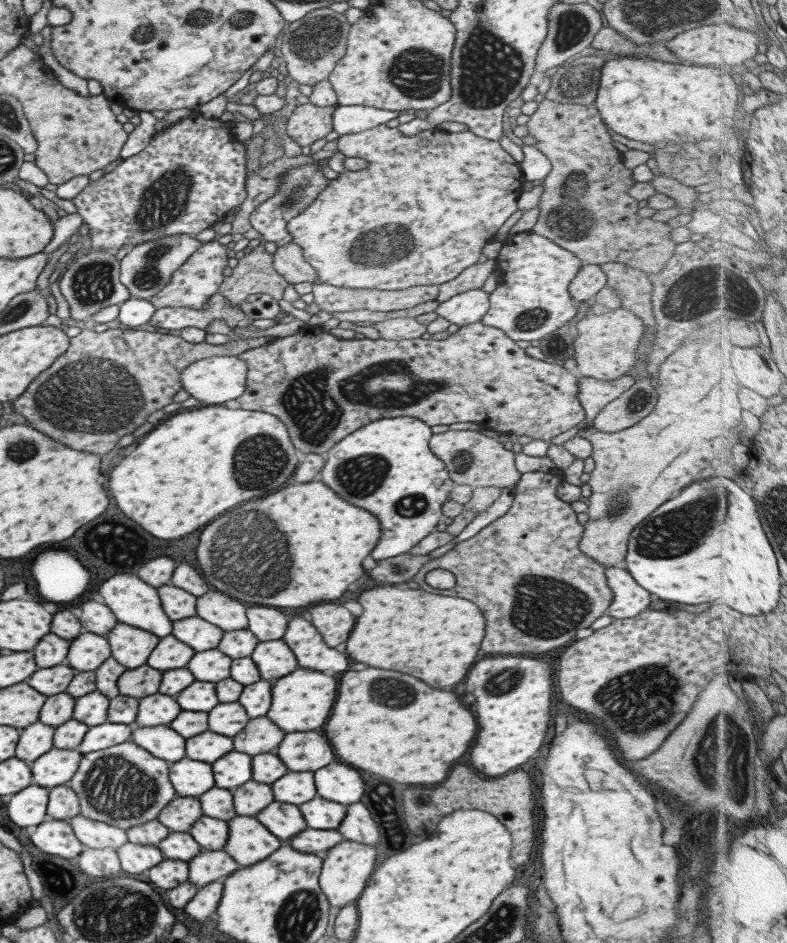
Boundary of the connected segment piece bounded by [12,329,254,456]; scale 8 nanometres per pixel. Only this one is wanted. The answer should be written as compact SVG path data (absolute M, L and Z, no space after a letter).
M84 329L69 341L68 350L37 376L25 393L12 401L13 409L16 414L24 416L29 426L52 436L56 442L68 444L72 450L90 450L98 456L110 452L122 436L134 432L150 414L173 402L176 392L183 388L181 372L189 364L212 356L239 355L254 348L250 340L228 341L221 345L210 345L206 341L192 344L181 336L130 329L107 329L100 333Z

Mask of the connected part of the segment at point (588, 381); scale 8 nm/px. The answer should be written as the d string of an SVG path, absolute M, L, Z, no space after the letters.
M628 373L616 380L598 380L579 376L579 401L584 408L586 418L576 428L555 436L549 444L563 446L566 441L574 438L579 430L586 429L588 426L593 427L593 420L598 412L609 402L622 396L634 383L635 378Z

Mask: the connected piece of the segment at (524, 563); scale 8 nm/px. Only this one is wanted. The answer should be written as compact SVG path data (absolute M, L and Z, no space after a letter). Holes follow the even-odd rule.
M553 468L548 473L542 471L521 474L520 481L514 485L514 501L512 507L504 516L494 520L482 528L475 536L461 541L447 554L435 559L429 559L416 573L416 582L432 594L450 594L472 600L486 618L486 636L482 642L482 650L490 654L540 654L554 650L554 646L564 646L573 643L575 634L582 628L588 628L603 614L613 601L612 589L608 586L605 566L598 560L587 557L580 550L579 543L584 532L582 524L576 520L577 513L571 508L571 503L560 500L556 495L558 486L564 481L563 470ZM434 568L450 570L455 575L455 587L450 590L438 590L424 584L427 572Z

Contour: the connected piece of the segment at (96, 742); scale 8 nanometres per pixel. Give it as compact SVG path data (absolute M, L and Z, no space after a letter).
M104 722L88 729L77 751L82 754L104 750L130 740L134 725Z

